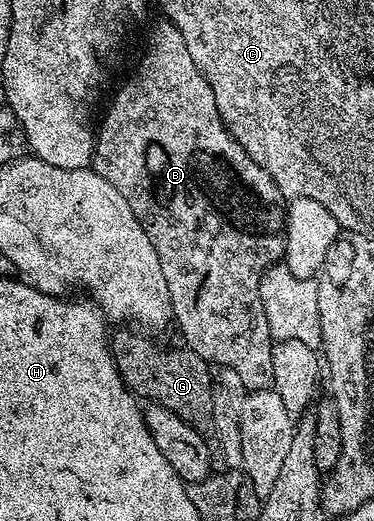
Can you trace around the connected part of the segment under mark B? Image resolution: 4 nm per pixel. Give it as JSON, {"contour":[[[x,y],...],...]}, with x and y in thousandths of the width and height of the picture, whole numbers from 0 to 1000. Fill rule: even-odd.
{"contour":[[[425,38],[425,44],[404,58],[404,67],[393,73],[393,98],[382,104],[382,113],[372,119],[372,129],[361,134],[361,144],[321,169],[307,180],[307,190],[297,196],[297,205],[275,219],[275,228],[262,228],[254,253],[254,298],[243,303],[243,319],[334,384],[345,384],[345,399],[356,399],[356,415],[388,438],[420,491],[430,499],[430,522],[441,522],[441,545],[452,545],[452,572],[457,576],[457,599],[465,624],[479,624],[479,633],[489,639],[489,649],[505,670],[527,683],[537,683],[556,699],[578,704],[623,708],[642,724],[642,733],[663,750],[722,749],[735,739],[730,729],[730,676],[725,666],[730,651],[719,637],[719,614],[709,614],[709,591],[698,583],[698,537],[703,526],[730,509],[738,509],[759,493],[767,478],[767,405],[762,401],[762,382],[757,370],[741,361],[741,353],[634,276],[634,269],[602,246],[602,238],[586,221],[580,192],[548,154],[548,146],[516,123],[516,107],[505,107],[505,92],[495,92],[495,69],[473,61],[473,54],[452,40]]]}

